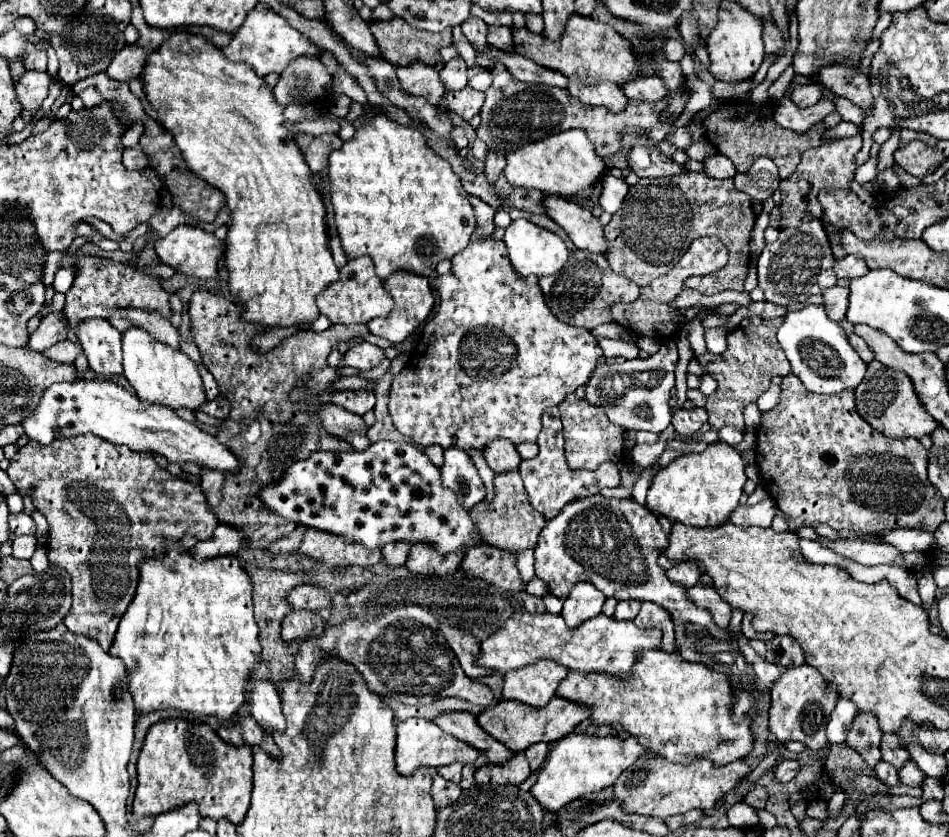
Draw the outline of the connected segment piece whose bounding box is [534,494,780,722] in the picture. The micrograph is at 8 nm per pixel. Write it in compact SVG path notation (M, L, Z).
M594 494L568 502L562 512L546 522L534 548L536 576L548 584L548 590L566 600L576 582L590 580L602 594L616 600L650 600L666 608L676 626L676 640L682 640L682 658L706 664L722 672L738 698L732 720L744 720L752 712L752 690L766 690L778 680L780 670L776 664L766 662L750 646L748 638L730 630L722 630L710 620L704 608L694 608L686 600L686 588L670 582L666 570L658 566L658 556L666 550L668 536L658 518L646 512L636 500L616 500Z

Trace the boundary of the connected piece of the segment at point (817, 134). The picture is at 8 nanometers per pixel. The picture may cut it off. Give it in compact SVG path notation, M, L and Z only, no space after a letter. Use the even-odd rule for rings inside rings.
M722 106L720 110L712 112L706 120L710 120L710 128L706 126L706 138L720 150L720 154L724 154L732 160L732 164L738 172L748 172L748 168L752 166L752 162L756 158L768 154L770 160L778 166L781 179L788 178L794 172L794 168L800 164L802 154L812 146L820 146L822 138L826 134L824 122L818 122L806 134L784 130L782 126L778 126L772 120L772 114L770 114L768 106L764 106L764 108L752 106L750 112L740 116L740 118L734 116L734 106ZM714 120L716 120L716 124L714 124Z

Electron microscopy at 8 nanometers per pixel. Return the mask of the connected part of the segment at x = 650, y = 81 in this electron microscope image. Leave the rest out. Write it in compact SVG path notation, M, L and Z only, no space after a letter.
M640 76L638 80L630 80L622 86L622 92L628 98L640 100L640 102L660 102L668 96L666 84L656 76L652 76L652 78Z

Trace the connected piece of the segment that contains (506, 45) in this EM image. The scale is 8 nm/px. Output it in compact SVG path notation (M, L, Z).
M490 26L490 28L488 28L488 44L494 46L496 50L512 52L512 50L514 50L512 30L506 28L506 26Z

